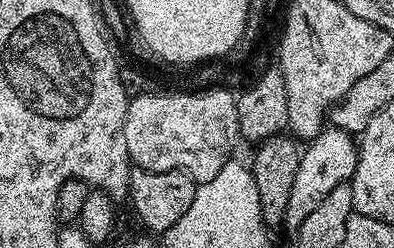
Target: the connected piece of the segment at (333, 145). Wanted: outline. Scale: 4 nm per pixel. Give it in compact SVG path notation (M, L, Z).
M335 127L321 129L317 137L311 138L303 146L298 175L294 175L294 191L290 191L290 203L286 207L284 216L283 228L285 230L300 229L303 221L317 209L322 199L326 199L326 195L330 195L330 191L334 191L334 187L351 182L356 170L357 152L358 145L353 134Z

